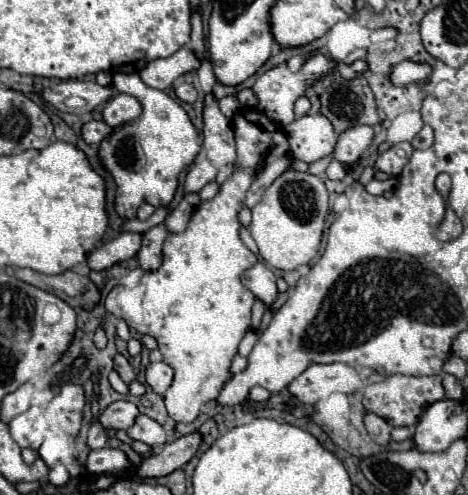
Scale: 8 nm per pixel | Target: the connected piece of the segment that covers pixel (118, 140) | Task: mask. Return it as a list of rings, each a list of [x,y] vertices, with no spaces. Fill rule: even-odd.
[[[115,72],[111,76],[117,92],[135,96],[143,106],[143,112],[137,120],[119,126],[99,146],[99,158],[117,182],[117,212],[119,216],[131,220],[135,218],[137,208],[143,202],[149,202],[151,206],[159,208],[167,206],[173,200],[173,194],[179,186],[179,174],[193,164],[203,140],[199,138],[181,104],[173,100],[167,92],[147,86],[139,78],[139,74]]]

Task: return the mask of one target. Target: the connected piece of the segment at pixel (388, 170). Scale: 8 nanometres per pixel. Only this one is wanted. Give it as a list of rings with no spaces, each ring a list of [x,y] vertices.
[[[389,148],[387,152],[381,152],[375,160],[375,168],[385,172],[385,174],[391,174],[391,176],[399,176],[403,166],[407,164],[409,156],[399,156],[397,154],[397,148]]]

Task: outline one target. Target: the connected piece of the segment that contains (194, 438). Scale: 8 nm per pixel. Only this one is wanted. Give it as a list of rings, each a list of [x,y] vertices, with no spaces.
[[[191,432],[191,434],[185,434],[177,440],[173,440],[173,442],[167,442],[165,448],[159,450],[159,454],[151,454],[143,460],[143,464],[137,468],[137,474],[141,478],[167,476],[173,470],[183,468],[193,458],[199,444],[201,444],[199,432]]]

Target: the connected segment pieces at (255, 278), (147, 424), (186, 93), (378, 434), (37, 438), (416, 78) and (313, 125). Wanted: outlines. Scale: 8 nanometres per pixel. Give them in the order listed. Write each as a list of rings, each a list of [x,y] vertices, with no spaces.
[[[257,262],[253,268],[249,268],[243,276],[241,282],[253,292],[255,298],[259,298],[265,304],[265,314],[263,314],[263,324],[261,330],[269,324],[269,320],[273,318],[271,312],[271,304],[277,298],[277,284],[275,284],[275,274],[271,268],[267,268],[263,262]]]
[[[137,416],[133,428],[127,430],[127,434],[133,438],[133,440],[139,440],[139,442],[145,442],[149,446],[163,446],[167,442],[165,438],[165,430],[161,428],[161,424],[157,424],[155,420],[147,418],[147,416]]]
[[[179,84],[179,86],[175,88],[175,94],[177,94],[179,100],[189,102],[189,104],[193,104],[195,98],[197,98],[197,90],[193,88],[193,84]]]
[[[367,412],[365,414],[365,428],[369,432],[369,436],[379,444],[379,446],[385,446],[389,444],[391,440],[391,426],[377,414],[373,412]]]
[[[33,406],[33,408],[29,408],[27,412],[15,416],[9,422],[11,436],[13,436],[13,440],[21,448],[33,448],[33,450],[37,450],[41,446],[41,442],[43,442],[43,424],[39,422],[41,414],[43,414],[43,408]]]
[[[403,60],[393,68],[391,84],[393,86],[407,86],[407,84],[413,84],[413,82],[423,82],[431,76],[431,72],[433,72],[433,68],[427,62]]]
[[[305,114],[283,130],[291,144],[291,156],[307,164],[331,154],[337,142],[333,126],[323,114]]]

